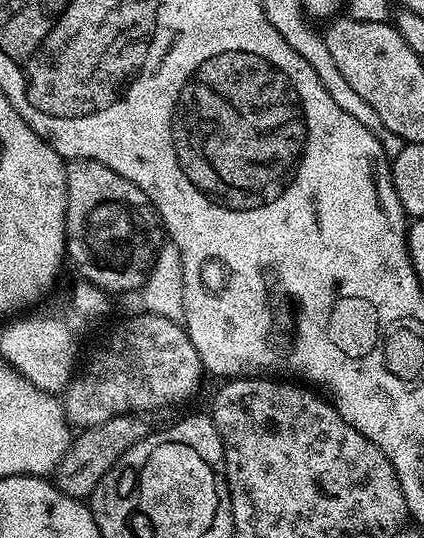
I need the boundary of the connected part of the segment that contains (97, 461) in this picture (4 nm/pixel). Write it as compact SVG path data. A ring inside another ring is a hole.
M139 413L115 415L109 421L97 424L96 427L80 430L72 438L70 447L54 469L55 486L69 497L80 501L90 500L93 489L97 489L101 477L105 477L105 473L109 473L109 469L114 463L129 450L132 444L137 444L145 436L152 434L153 426L151 427L151 423L147 419L150 418Z

